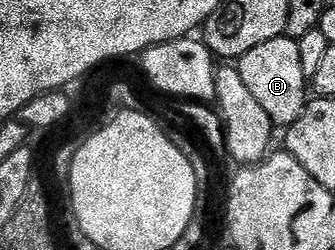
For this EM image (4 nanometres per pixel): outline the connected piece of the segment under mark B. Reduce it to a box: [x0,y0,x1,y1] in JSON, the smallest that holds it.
[235,34,310,129]

